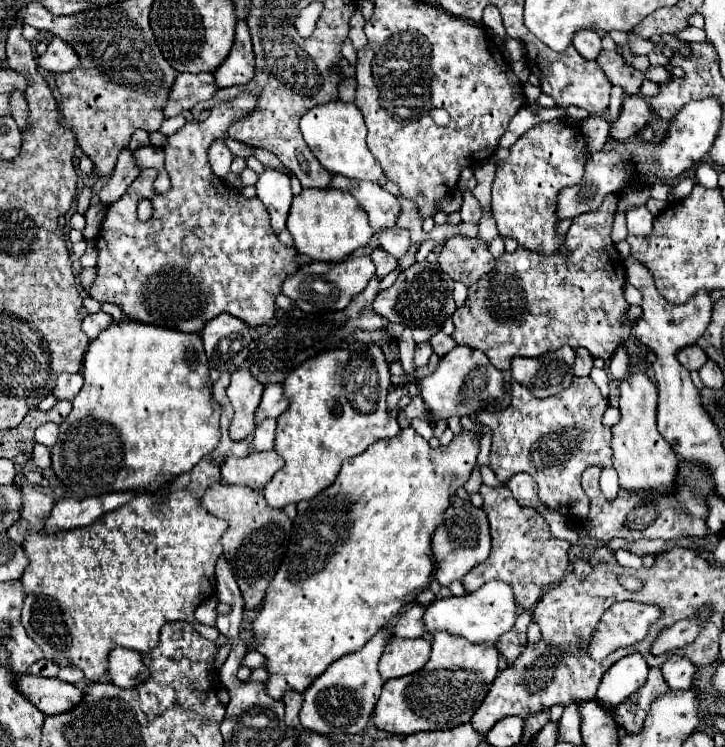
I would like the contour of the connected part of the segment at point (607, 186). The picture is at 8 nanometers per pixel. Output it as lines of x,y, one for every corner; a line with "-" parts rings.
602,149
598,153
592,153
588,163
586,163
586,171
584,171
584,179
580,185
572,185
566,187
558,193
558,209
556,209
556,217
560,221
564,219
574,219
582,213
594,211
596,207
602,205
604,197
608,193
620,193
630,181
634,181
634,165
626,159
620,159
620,153
616,149

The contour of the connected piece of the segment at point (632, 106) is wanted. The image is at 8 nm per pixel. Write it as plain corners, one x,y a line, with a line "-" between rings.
624,97
624,105
620,111
618,121
610,129
610,137
624,141
628,137
638,135
654,117
652,107
646,103
644,97

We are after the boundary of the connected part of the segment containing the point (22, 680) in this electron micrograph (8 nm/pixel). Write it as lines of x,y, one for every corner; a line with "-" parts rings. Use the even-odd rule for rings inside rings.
18,675
16,687
44,715
64,713
72,709
84,695
84,691
74,687
72,683
66,683
60,679
36,677
36,675

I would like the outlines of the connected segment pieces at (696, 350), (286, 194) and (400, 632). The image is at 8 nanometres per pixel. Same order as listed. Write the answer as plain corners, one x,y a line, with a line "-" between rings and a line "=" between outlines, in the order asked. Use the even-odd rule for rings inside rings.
688,345
688,347
680,349
676,357
678,357
678,361
680,361
688,371
692,371
692,369
700,369
700,367
708,361
706,353
704,353
698,345
=
266,169
258,175
256,183
258,199
266,205
272,221
272,229
280,233
286,227
286,217
292,205
292,191
290,191
290,177
280,171
=
420,603
408,605
408,609
400,615
400,621
392,627
394,637
424,637
424,625
422,625
424,607

